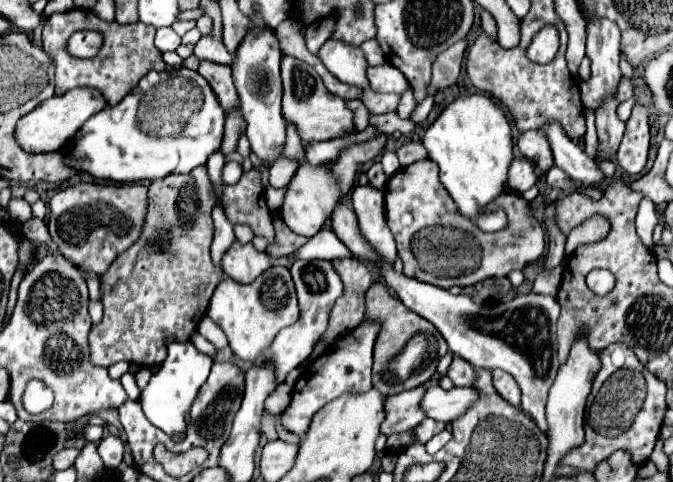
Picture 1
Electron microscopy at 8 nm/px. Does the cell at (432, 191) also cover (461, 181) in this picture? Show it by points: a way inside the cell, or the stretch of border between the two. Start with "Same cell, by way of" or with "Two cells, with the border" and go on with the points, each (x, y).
Two cells, with the border (434, 162), (436, 162), (440, 169), (441, 185), (444, 185), (444, 188), (448, 190), (453, 201), (457, 204), (457, 209), (460, 209), (460, 211)

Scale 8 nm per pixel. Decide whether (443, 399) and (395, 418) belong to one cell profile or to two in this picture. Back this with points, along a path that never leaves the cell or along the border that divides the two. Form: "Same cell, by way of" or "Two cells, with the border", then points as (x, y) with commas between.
Two cells, with the border (427, 417), (427, 414), (421, 407), (421, 399), (424, 399), (425, 391), (428, 391), (429, 387), (438, 385)

